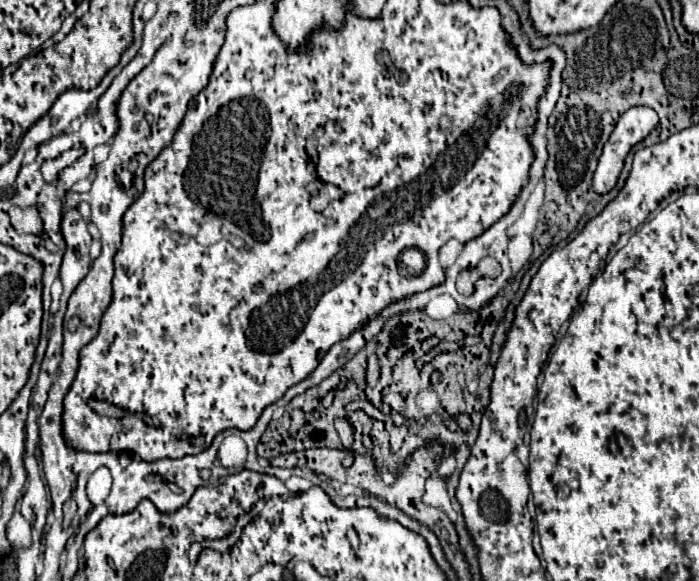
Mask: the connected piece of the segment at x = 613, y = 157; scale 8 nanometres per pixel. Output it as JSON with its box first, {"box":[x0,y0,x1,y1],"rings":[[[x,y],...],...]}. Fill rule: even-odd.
{"box":[594,106,658,194],"rings":[[[636,106],[622,114],[622,118],[614,126],[614,132],[604,144],[598,168],[594,172],[594,190],[598,194],[604,194],[614,188],[622,172],[626,154],[636,142],[644,140],[652,132],[652,128],[656,128],[656,124],[658,124],[656,112],[646,106]]]}

